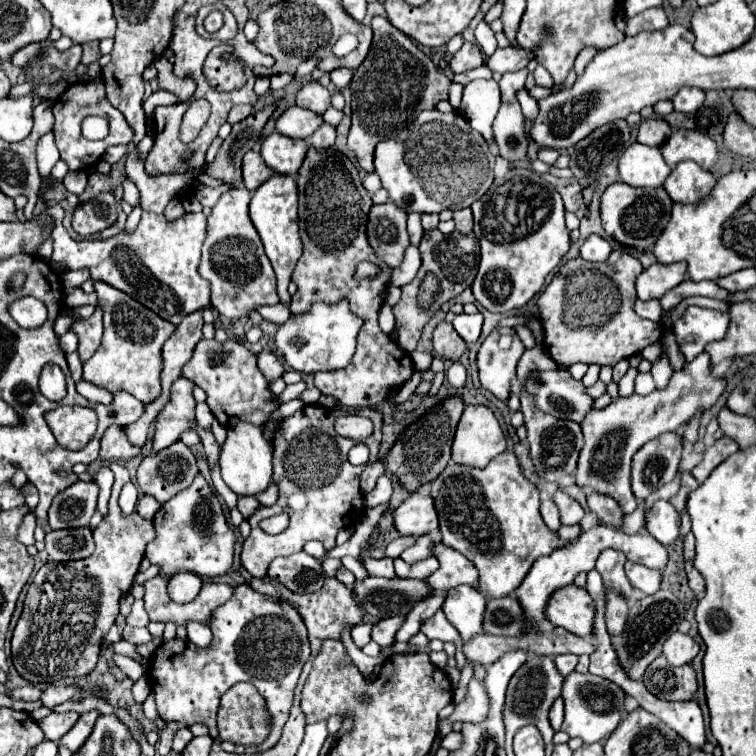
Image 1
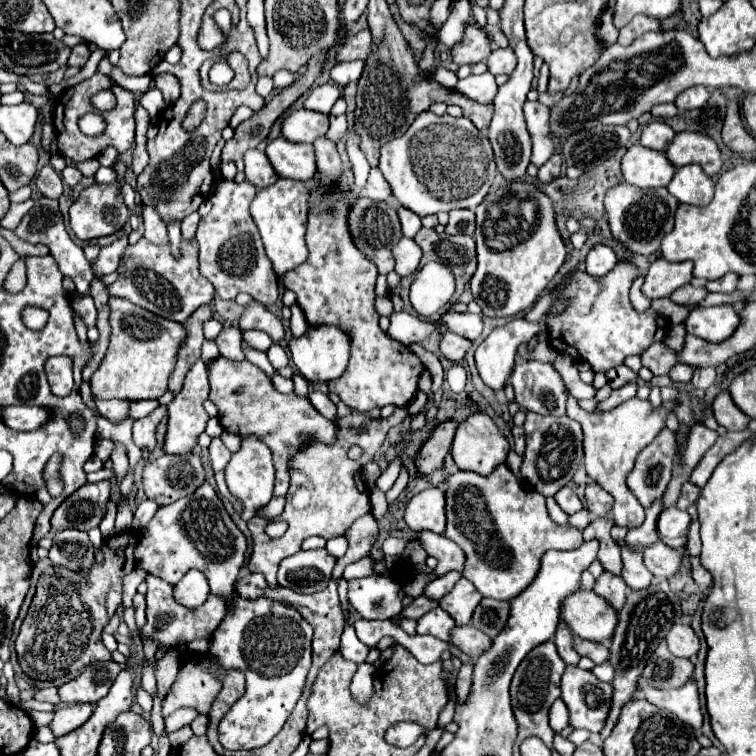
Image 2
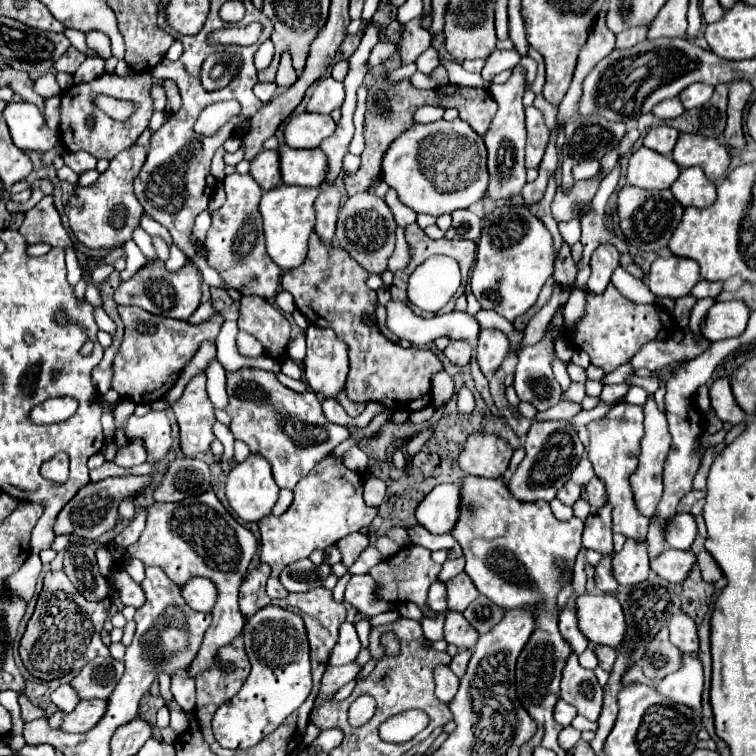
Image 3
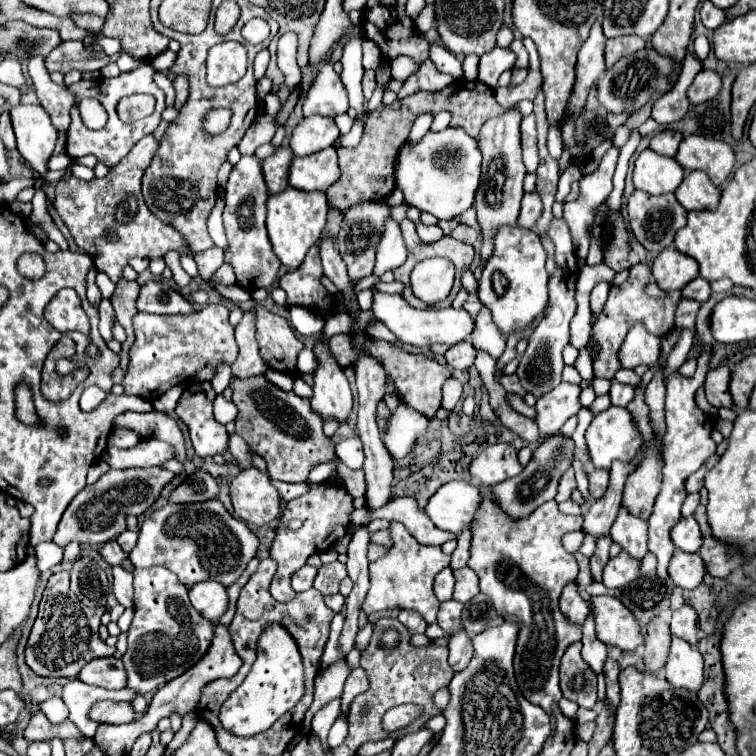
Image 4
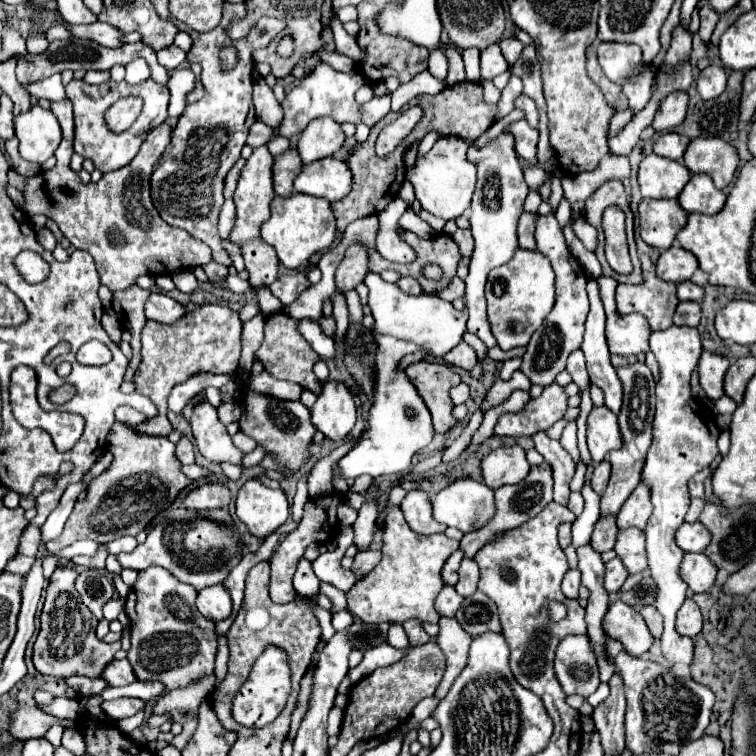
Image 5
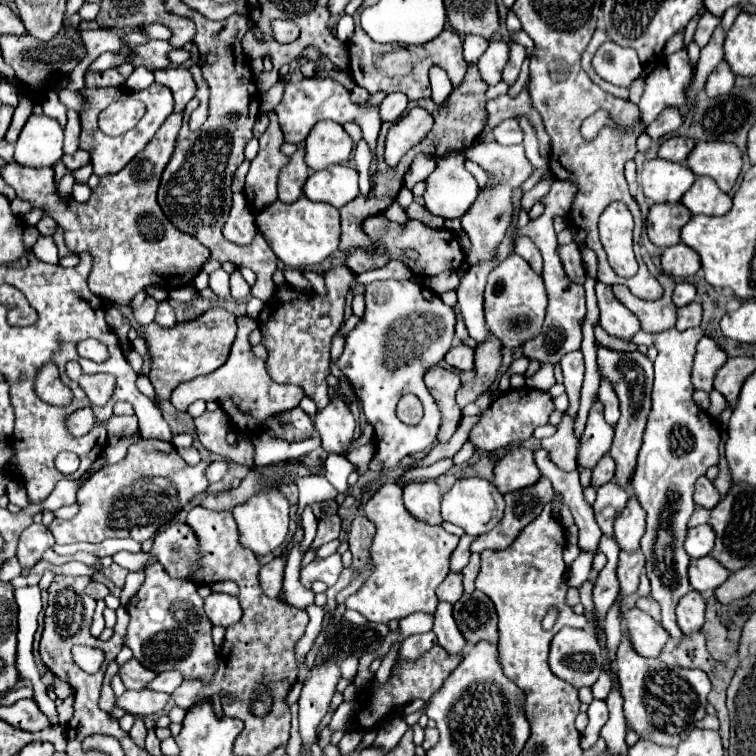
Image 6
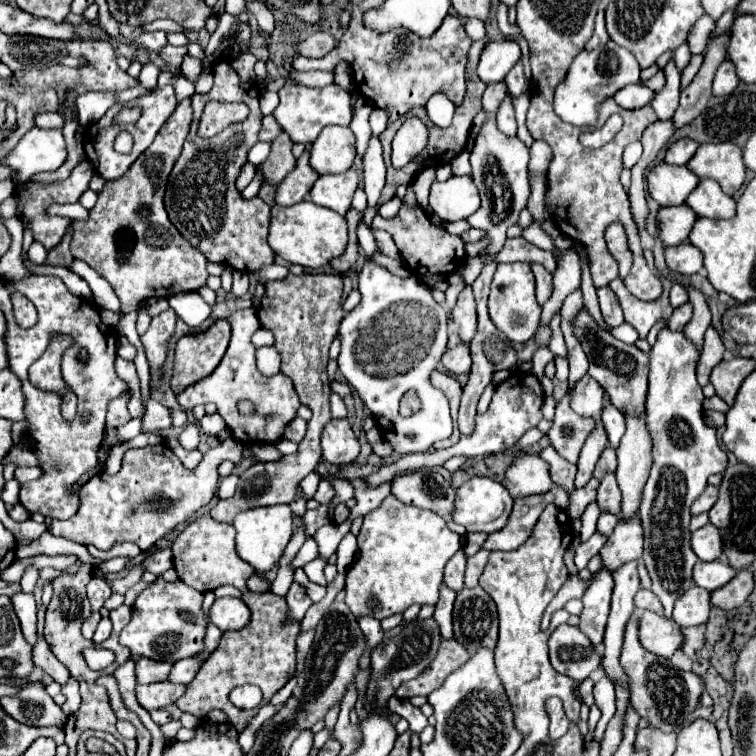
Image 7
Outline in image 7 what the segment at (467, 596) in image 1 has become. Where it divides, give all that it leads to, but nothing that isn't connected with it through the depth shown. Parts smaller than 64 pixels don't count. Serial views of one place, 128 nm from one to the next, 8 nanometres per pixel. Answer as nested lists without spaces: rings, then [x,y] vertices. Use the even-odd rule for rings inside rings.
[[[480,550],[476,552],[472,558],[468,558],[468,564],[466,564],[466,570],[464,575],[464,583],[468,588],[474,588],[478,586],[478,578],[486,566],[486,560],[488,560],[488,550]]]

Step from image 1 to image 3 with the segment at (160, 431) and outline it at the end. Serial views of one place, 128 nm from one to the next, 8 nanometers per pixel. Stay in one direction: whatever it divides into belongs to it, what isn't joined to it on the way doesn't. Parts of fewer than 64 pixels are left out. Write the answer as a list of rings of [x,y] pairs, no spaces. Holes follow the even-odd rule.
[[[196,374],[184,388],[182,398],[172,406],[180,426],[180,450],[184,456],[198,456],[208,452],[214,440],[214,406],[206,394],[206,376]]]

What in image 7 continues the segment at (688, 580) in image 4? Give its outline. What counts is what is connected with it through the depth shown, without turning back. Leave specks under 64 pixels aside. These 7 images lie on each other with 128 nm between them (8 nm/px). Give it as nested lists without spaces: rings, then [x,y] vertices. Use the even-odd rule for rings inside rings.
[[[714,560],[714,562],[696,562],[694,566],[694,584],[700,588],[706,588],[708,592],[724,586],[734,578],[736,570],[730,568],[726,562]]]

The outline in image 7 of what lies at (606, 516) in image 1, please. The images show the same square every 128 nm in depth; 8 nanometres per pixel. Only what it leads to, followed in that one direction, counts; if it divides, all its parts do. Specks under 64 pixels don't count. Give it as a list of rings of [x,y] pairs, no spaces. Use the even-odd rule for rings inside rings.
[[[606,446],[606,450],[602,452],[598,464],[596,464],[596,470],[594,470],[594,478],[596,480],[602,480],[606,474],[614,472],[616,470],[616,450]]]

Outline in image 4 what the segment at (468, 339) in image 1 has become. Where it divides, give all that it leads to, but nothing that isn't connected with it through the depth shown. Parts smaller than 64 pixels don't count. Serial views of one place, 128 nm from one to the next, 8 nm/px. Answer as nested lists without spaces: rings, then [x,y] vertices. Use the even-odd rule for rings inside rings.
[[[374,290],[374,304],[372,312],[376,318],[388,326],[390,332],[396,334],[396,338],[402,344],[412,344],[412,346],[430,346],[434,342],[442,344],[458,344],[470,338],[474,320],[466,310],[456,310],[456,308],[428,308],[428,310],[416,310],[406,304],[406,300],[400,294],[382,294]]]

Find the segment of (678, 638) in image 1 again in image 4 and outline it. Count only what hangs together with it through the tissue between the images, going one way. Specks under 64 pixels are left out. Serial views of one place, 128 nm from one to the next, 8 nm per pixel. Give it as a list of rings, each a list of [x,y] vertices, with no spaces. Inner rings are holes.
[[[684,604],[682,608],[672,612],[672,622],[670,622],[672,634],[686,640],[688,644],[696,646],[700,640],[700,626],[698,626],[698,614],[692,606]]]

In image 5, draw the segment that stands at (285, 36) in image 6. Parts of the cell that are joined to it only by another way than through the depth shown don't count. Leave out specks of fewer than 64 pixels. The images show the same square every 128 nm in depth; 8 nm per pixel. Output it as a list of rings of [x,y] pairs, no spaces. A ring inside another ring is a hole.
[[[224,2],[222,22],[214,30],[198,34],[186,28],[186,32],[192,36],[192,48],[186,60],[198,62],[202,66],[200,82],[206,94],[202,100],[188,104],[184,108],[176,128],[172,130],[172,140],[168,148],[164,150],[162,158],[158,160],[152,172],[152,178],[150,178],[152,202],[154,202],[154,208],[160,212],[160,218],[168,222],[170,226],[182,228],[190,232],[194,238],[208,244],[212,248],[214,262],[224,264],[224,266],[230,266],[230,258],[220,244],[216,222],[218,222],[220,206],[224,202],[224,196],[222,196],[224,176],[234,166],[234,162],[240,158],[240,150],[246,144],[248,128],[256,120],[252,112],[252,66],[254,66],[252,52],[258,48],[266,48],[272,36],[276,36],[286,26],[278,18],[260,18],[244,38],[230,40],[224,34],[224,28],[234,16],[244,18],[246,12],[248,10],[244,2],[240,4]],[[262,28],[266,30],[264,34],[260,34]],[[228,44],[234,44],[238,48],[240,62],[234,70],[226,74],[226,80],[222,80],[218,52],[222,46],[228,46]]]

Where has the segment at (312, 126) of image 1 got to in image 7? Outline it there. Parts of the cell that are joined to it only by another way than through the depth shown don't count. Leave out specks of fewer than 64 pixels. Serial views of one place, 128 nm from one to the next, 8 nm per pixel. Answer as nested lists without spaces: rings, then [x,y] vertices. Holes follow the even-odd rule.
[[[328,126],[320,132],[320,138],[312,142],[310,166],[318,174],[338,174],[352,166],[356,156],[354,134],[344,126]]]

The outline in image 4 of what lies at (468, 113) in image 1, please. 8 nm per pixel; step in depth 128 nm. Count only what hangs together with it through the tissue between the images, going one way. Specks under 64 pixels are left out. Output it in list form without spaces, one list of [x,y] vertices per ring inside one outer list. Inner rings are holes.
[[[430,44],[430,60],[436,64],[436,68],[440,72],[450,74],[454,80],[462,80],[464,78],[464,70],[462,70],[462,62],[448,52],[444,46],[440,44]]]

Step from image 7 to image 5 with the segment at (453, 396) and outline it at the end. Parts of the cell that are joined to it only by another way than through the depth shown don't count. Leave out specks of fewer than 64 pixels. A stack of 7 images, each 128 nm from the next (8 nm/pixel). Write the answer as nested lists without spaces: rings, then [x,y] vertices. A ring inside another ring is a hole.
[[[420,360],[406,368],[406,376],[414,384],[416,392],[420,392],[420,398],[430,410],[434,430],[440,434],[450,430],[456,424],[456,420],[450,414],[452,400],[448,396],[448,390],[460,384],[460,376],[456,374],[456,370],[446,364]]]

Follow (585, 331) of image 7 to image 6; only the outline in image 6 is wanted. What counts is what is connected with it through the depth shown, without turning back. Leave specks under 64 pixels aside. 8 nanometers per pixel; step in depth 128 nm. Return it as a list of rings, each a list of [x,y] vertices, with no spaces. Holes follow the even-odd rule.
[[[598,346],[598,368],[600,372],[604,372],[610,382],[614,384],[614,390],[620,398],[620,410],[622,416],[616,424],[616,436],[614,436],[614,444],[610,448],[610,456],[616,462],[616,474],[614,474],[614,482],[628,490],[630,482],[632,482],[632,474],[634,474],[634,466],[636,466],[636,458],[640,452],[640,444],[642,444],[642,436],[644,436],[644,428],[648,422],[648,412],[652,408],[652,382],[654,382],[654,368],[652,362],[640,354],[640,352],[612,352],[606,348]]]

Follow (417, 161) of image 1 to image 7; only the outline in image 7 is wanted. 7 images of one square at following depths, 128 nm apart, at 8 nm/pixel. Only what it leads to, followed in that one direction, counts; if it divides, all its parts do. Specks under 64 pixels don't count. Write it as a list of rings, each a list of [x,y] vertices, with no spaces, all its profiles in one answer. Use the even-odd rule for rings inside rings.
[[[450,176],[446,182],[434,182],[430,188],[430,208],[444,222],[456,222],[468,218],[472,212],[480,208],[480,194],[472,184],[472,176]]]

